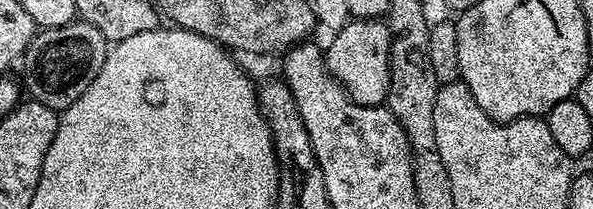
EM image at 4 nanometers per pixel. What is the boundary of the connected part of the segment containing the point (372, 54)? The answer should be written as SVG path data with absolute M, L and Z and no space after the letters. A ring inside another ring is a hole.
M350 19L324 49L326 69L360 105L380 105L390 86L390 27L382 19Z

